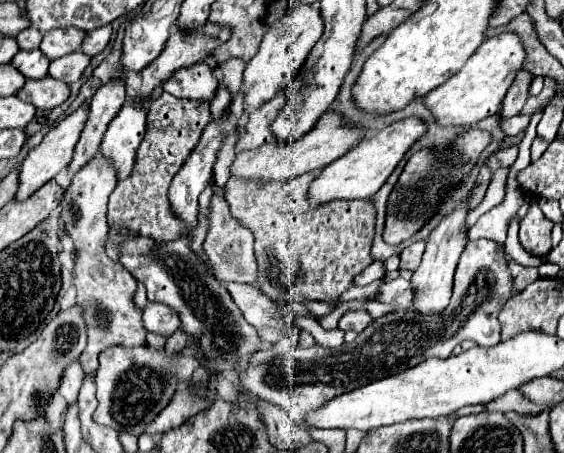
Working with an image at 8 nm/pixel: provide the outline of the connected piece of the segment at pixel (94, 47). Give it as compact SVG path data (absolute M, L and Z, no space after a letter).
M104 25L100 29L94 29L94 31L88 31L84 41L82 41L82 51L90 57L98 55L110 41L110 35L112 35L112 25Z

